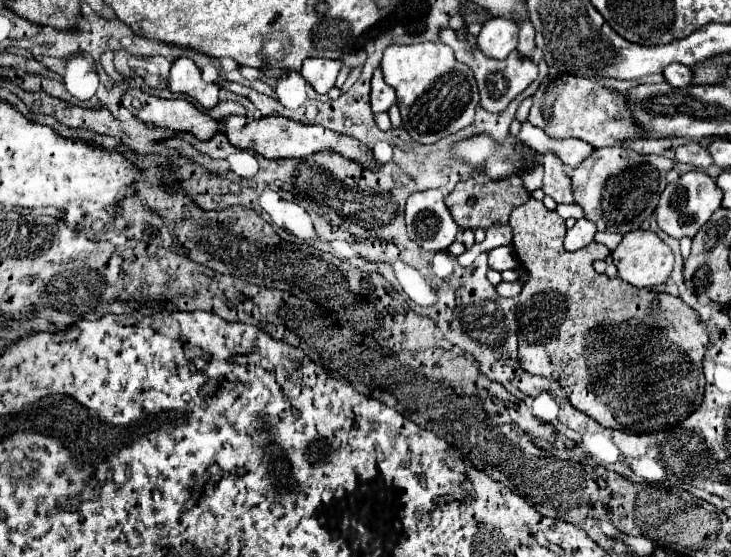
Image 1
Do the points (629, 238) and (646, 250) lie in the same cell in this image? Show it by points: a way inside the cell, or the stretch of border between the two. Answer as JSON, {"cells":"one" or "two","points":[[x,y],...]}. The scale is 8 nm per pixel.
{"cells":"one","points":[[638,241]]}

